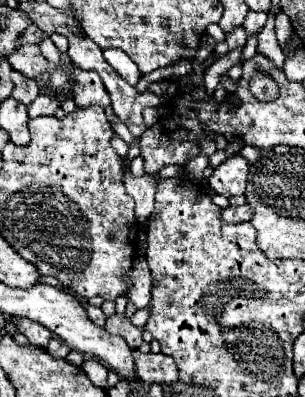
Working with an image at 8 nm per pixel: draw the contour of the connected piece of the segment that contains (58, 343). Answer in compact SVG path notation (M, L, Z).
M52 338L46 350L48 350L48 354L54 356L54 358L66 358L68 352L70 352L70 348L68 348L60 338Z

